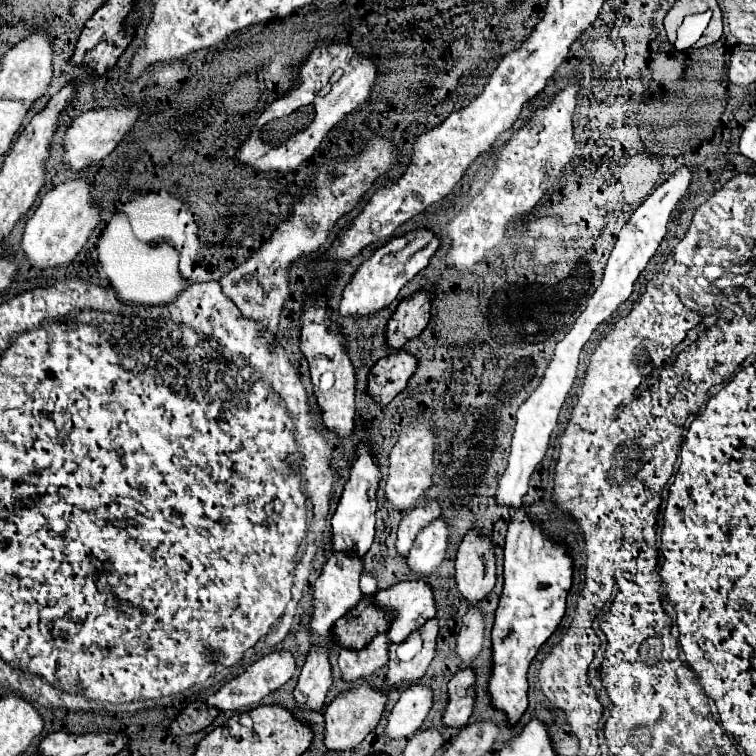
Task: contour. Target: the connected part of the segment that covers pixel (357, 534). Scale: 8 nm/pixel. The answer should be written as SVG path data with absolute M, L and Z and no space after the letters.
M360 442L350 480L344 486L338 508L332 516L332 552L348 552L362 558L374 542L374 512L376 512L376 488L380 482L380 472L370 456L370 448Z

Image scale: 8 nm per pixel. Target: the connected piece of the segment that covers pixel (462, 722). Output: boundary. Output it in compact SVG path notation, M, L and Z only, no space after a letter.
M470 668L458 670L448 682L448 704L442 714L446 728L464 728L474 706L474 672Z

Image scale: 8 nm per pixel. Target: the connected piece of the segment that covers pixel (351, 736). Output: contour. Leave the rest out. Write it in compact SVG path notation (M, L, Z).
M360 684L356 688L352 688L346 694L340 694L338 698L334 698L330 702L330 706L324 712L324 746L328 750L352 750L356 748L364 736L376 728L382 710L386 706L386 694L370 684Z

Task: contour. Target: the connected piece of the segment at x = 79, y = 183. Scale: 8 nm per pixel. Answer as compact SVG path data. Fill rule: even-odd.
M76 178L54 186L42 196L38 208L34 210L34 214L24 226L24 234L20 242L24 260L38 270L72 262L76 254L84 248L98 220L100 220L100 210L92 206L88 182L84 182L82 178Z

